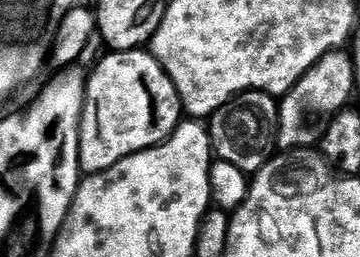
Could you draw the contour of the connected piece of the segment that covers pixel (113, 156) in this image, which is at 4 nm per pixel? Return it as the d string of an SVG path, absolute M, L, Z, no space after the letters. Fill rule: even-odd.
M144 48L132 49L126 53L116 51L106 52L106 57L93 69L89 82L85 85L85 106L80 106L79 159L81 172L85 175L106 173L115 163L124 157L135 155L139 151L149 149L158 144L157 117L153 114L153 97L145 84L149 77L162 76L161 64L153 58L152 52Z

